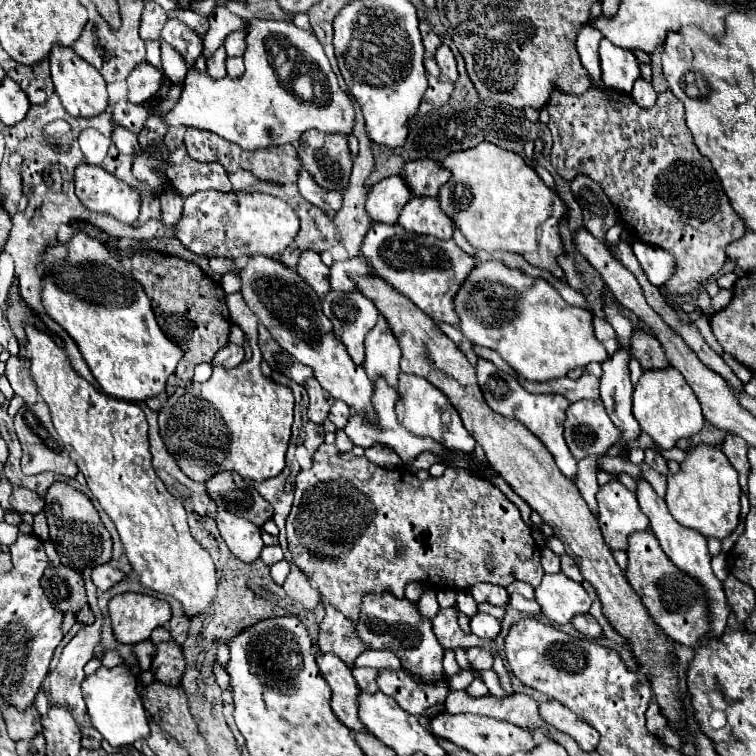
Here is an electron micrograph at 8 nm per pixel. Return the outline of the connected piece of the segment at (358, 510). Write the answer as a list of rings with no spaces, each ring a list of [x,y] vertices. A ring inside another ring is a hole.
[[[321,444],[313,456],[313,466],[309,470],[303,470],[297,474],[295,480],[295,500],[291,514],[287,516],[287,542],[289,552],[295,560],[295,564],[303,570],[303,574],[313,582],[313,586],[321,592],[321,596],[333,604],[341,614],[345,614],[349,620],[359,618],[359,604],[363,598],[363,592],[385,592],[391,590],[395,596],[403,596],[403,590],[409,582],[422,582],[438,590],[469,590],[475,582],[489,582],[497,586],[509,586],[513,580],[529,582],[533,588],[539,586],[539,580],[543,578],[543,568],[539,562],[539,548],[531,536],[529,526],[523,522],[517,506],[507,500],[507,496],[493,484],[487,484],[487,480],[475,480],[473,476],[467,476],[467,472],[455,472],[453,468],[447,468],[443,476],[439,478],[427,478],[419,480],[415,474],[411,474],[407,468],[381,468],[373,462],[369,462],[365,456],[355,456],[353,452],[339,452],[335,444]],[[487,558],[493,560],[491,566],[487,566]]]

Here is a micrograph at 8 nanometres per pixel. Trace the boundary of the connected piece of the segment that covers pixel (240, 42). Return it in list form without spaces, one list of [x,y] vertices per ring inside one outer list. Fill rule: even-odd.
[[[239,30],[239,32],[233,32],[231,36],[225,38],[225,50],[227,50],[227,56],[243,56],[245,52],[245,36],[247,32],[245,30]]]

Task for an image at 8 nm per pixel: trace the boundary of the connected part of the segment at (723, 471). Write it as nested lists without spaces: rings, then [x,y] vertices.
[[[697,444],[687,452],[687,458],[681,462],[681,470],[667,478],[665,502],[679,524],[697,530],[703,536],[723,540],[739,524],[739,496],[737,472],[723,450],[713,444]]]

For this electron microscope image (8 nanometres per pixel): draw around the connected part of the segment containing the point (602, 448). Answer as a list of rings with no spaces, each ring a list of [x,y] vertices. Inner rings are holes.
[[[579,400],[579,402],[573,402],[567,408],[565,442],[571,450],[571,454],[575,456],[575,460],[605,454],[615,444],[615,426],[611,424],[609,416],[605,414],[605,408],[603,408],[601,400]]]

